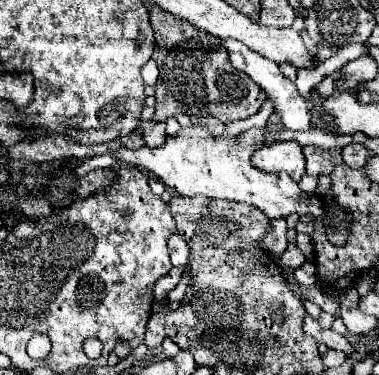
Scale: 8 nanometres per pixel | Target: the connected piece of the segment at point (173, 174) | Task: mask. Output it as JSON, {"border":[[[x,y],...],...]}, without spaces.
{"border":[[[190,125],[184,127],[178,135],[166,135],[164,145],[150,149],[150,147],[140,147],[140,149],[126,149],[120,147],[114,151],[114,157],[118,159],[118,163],[128,163],[134,167],[142,167],[144,171],[152,173],[154,177],[158,177],[170,191],[182,195],[182,197],[210,197],[210,199],[228,199],[228,201],[238,201],[238,203],[248,203],[254,205],[258,209],[262,209],[266,213],[266,217],[288,217],[292,213],[298,215],[312,215],[312,217],[320,217],[324,213],[320,199],[312,193],[304,193],[298,189],[298,183],[290,181],[290,177],[286,177],[286,173],[262,173],[258,169],[254,169],[254,165],[250,165],[250,157],[256,149],[262,147],[262,135],[264,135],[264,127],[252,127],[248,131],[242,131],[238,135],[218,135],[214,137],[206,125]]]}

